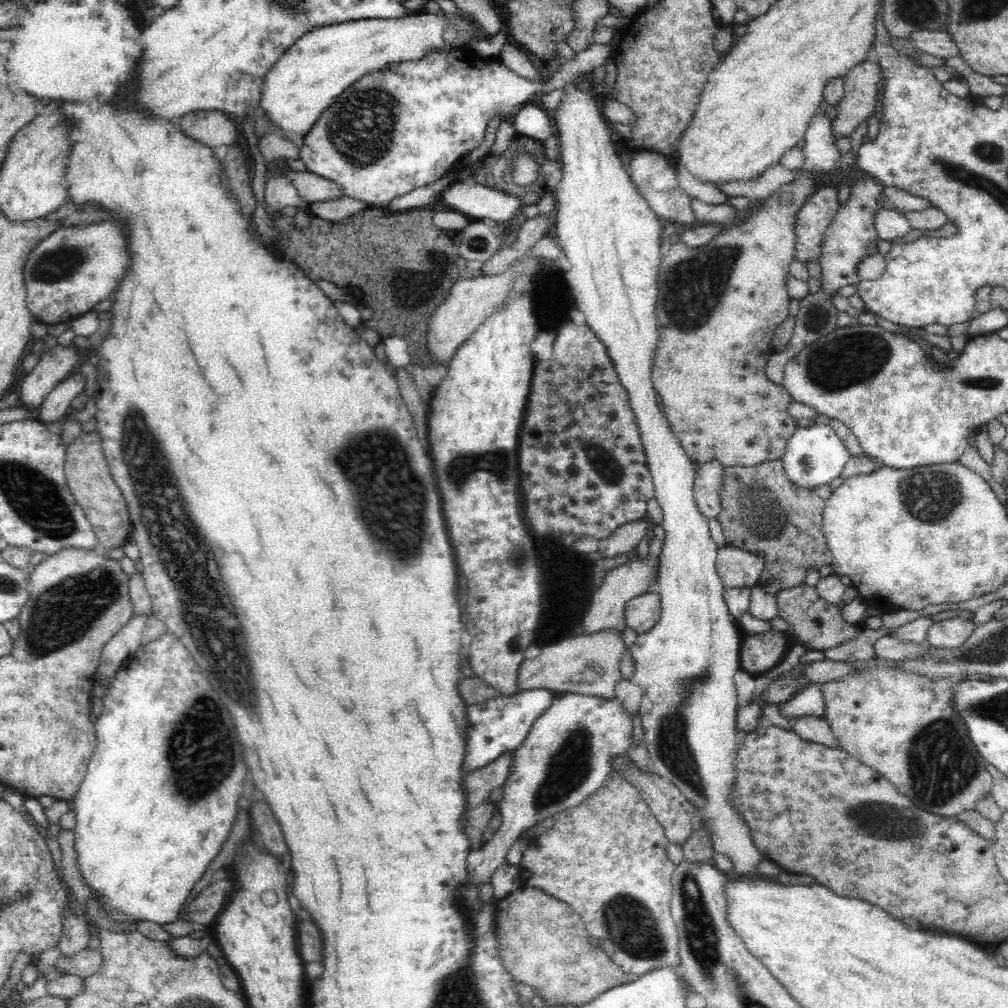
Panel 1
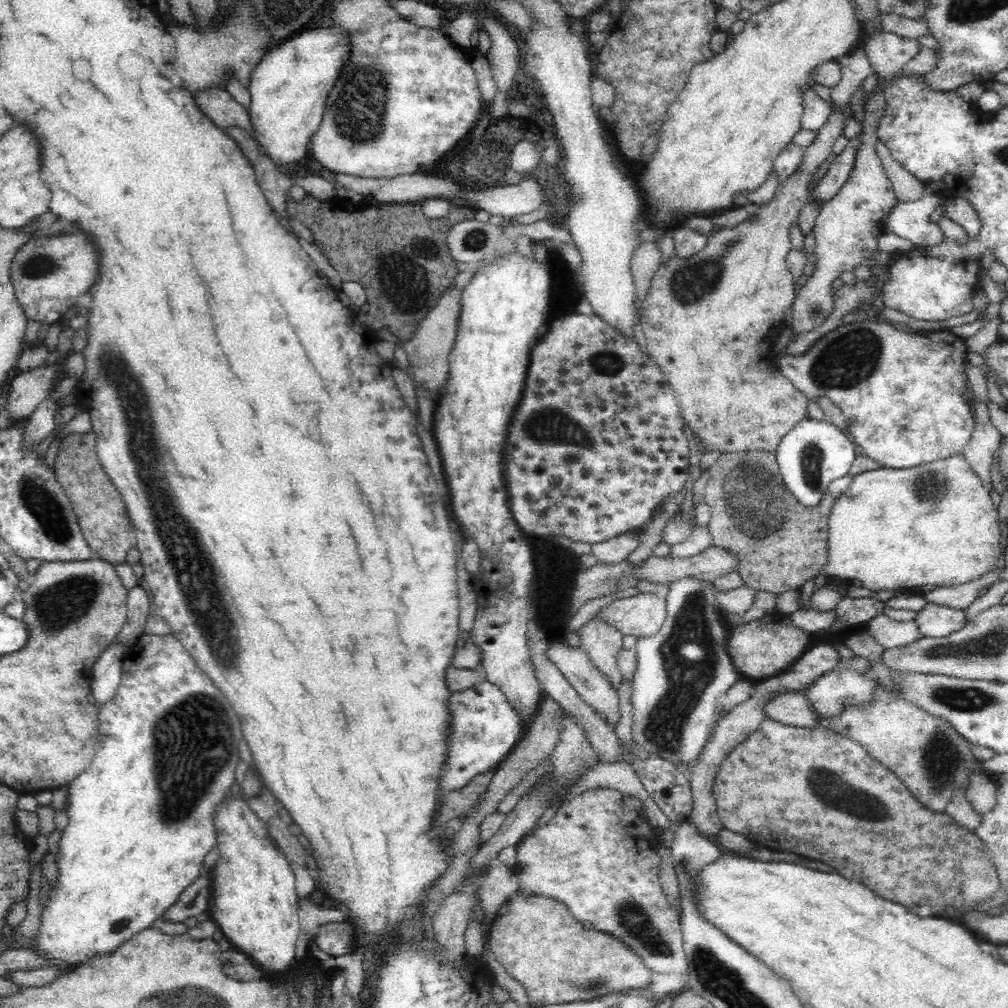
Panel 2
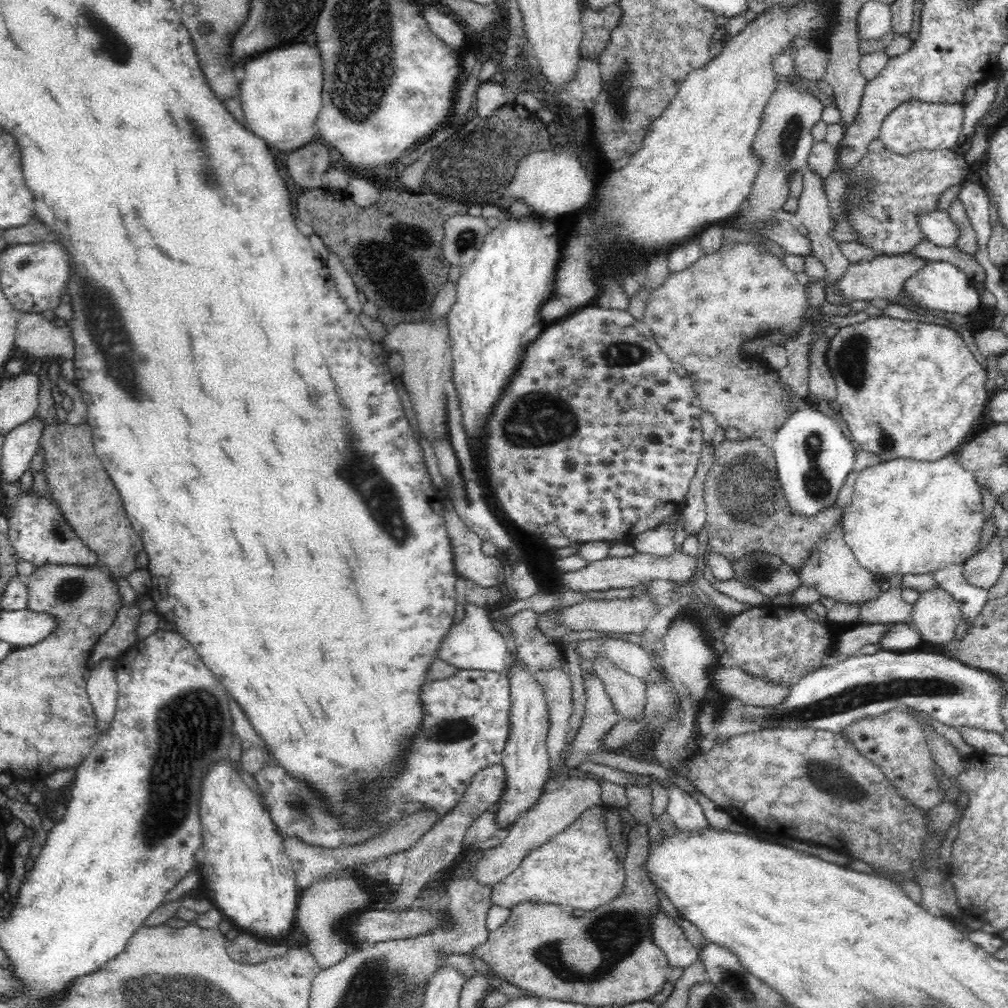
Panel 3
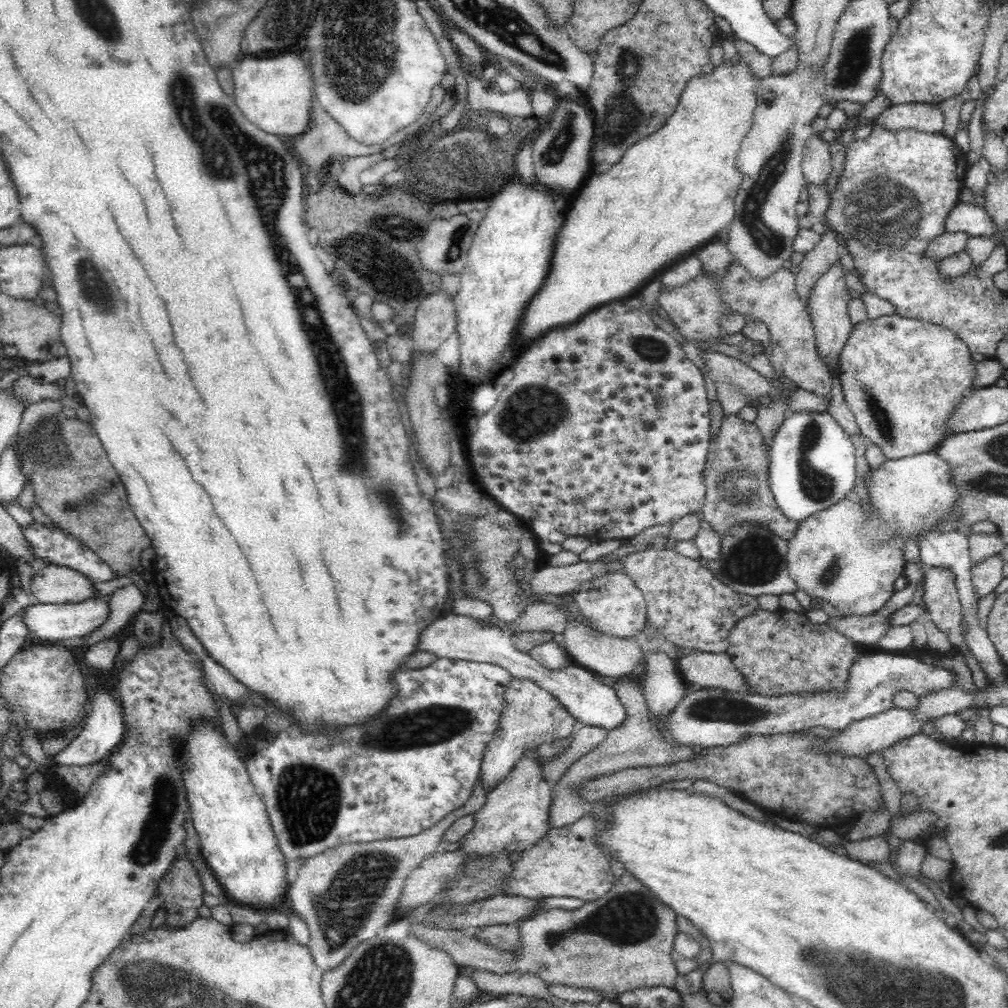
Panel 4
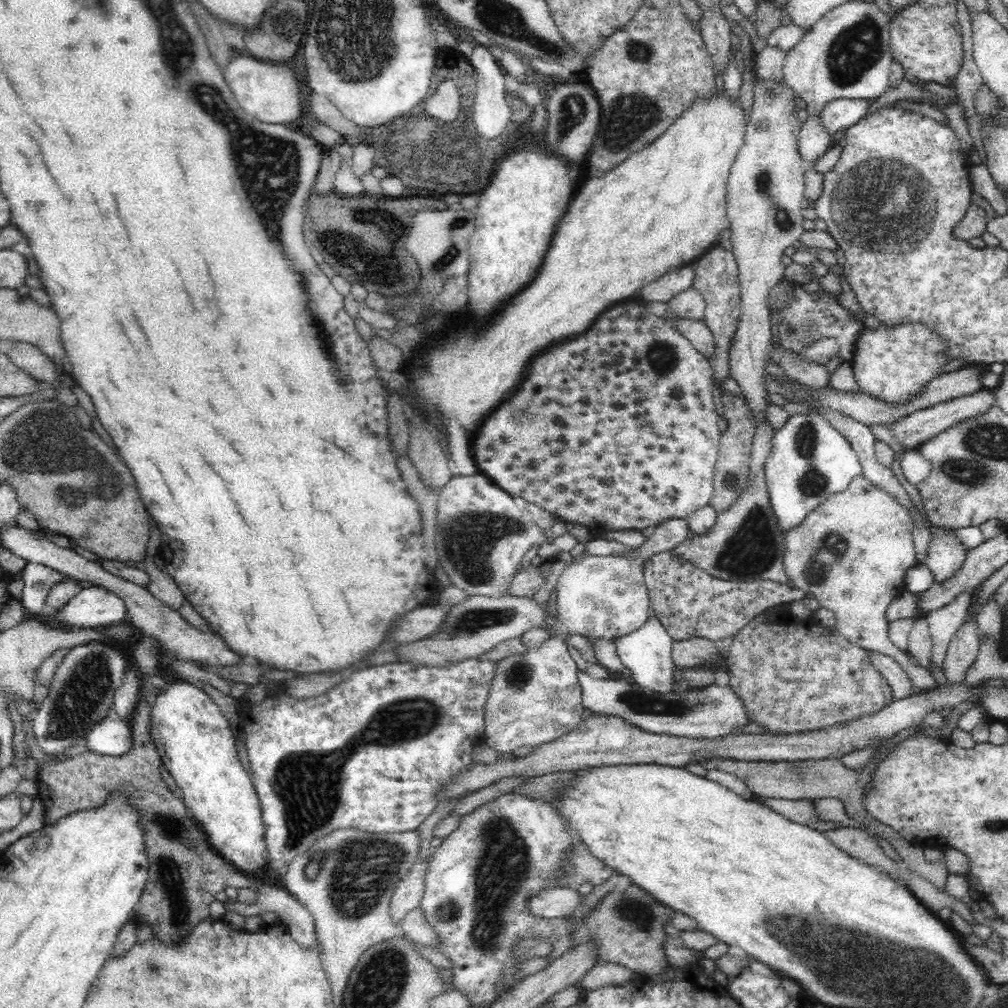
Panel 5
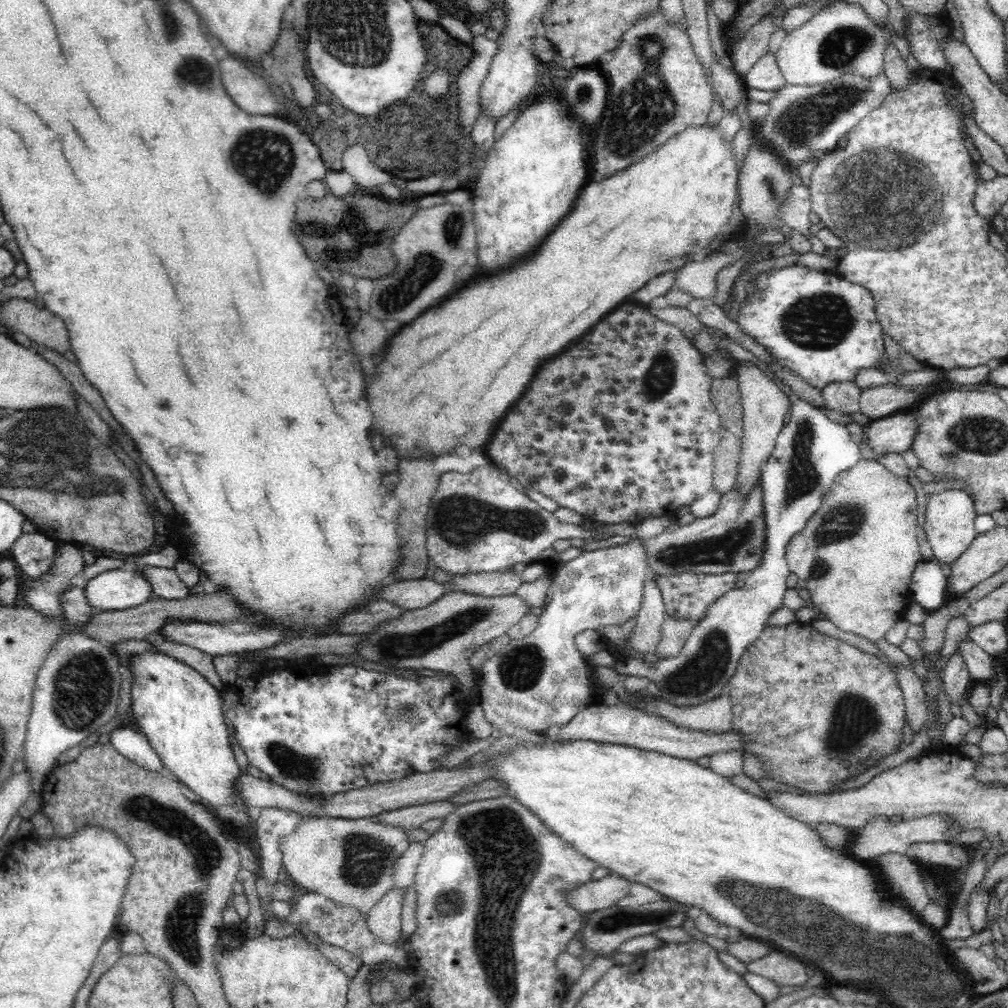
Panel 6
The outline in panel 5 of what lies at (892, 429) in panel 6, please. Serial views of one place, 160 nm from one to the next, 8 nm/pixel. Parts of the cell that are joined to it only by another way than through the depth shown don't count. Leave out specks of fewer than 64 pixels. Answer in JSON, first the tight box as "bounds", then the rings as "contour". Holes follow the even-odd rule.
{"bounds":[894,387,996,450],"contour":[[[983,387],[978,390],[978,392],[952,398],[946,402],[930,406],[930,408],[918,410],[898,419],[894,422],[894,438],[896,439],[896,442],[901,442],[904,447],[918,450],[919,446],[924,441],[930,440],[931,437],[945,431],[946,428],[961,423],[962,420],[975,419],[980,415],[985,415],[990,408],[995,407],[996,405],[994,389]]]}

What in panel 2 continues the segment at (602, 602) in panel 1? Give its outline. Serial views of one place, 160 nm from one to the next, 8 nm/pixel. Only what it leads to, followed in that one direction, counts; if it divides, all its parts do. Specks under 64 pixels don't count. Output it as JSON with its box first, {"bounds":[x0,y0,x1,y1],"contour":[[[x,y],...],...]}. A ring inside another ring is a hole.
{"bounds":[579,616,624,688],"contour":[[[599,616],[582,625],[579,630],[581,647],[602,676],[615,688],[622,684],[624,674],[618,669],[617,654],[622,650],[623,634],[601,620]]]}

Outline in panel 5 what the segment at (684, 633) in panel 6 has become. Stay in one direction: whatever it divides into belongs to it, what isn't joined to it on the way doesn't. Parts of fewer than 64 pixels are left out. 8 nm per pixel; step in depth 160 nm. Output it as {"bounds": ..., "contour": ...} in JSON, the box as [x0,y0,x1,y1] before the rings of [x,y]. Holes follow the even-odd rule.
{"bounds":[672,637,726,673],"contour":[[[702,637],[674,641],[672,656],[678,669],[714,667],[718,673],[726,670],[725,655],[720,645]]]}

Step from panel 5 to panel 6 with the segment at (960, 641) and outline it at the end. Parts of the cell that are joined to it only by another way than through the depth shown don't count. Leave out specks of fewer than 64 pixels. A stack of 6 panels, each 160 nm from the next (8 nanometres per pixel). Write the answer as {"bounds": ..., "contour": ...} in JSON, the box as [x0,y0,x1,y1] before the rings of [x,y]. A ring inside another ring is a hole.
{"bounds":[942,648,972,701],"contour":[[[959,648],[950,658],[947,658],[942,669],[942,677],[948,700],[958,701],[960,696],[964,694],[964,690],[969,690],[972,685],[968,665]]]}

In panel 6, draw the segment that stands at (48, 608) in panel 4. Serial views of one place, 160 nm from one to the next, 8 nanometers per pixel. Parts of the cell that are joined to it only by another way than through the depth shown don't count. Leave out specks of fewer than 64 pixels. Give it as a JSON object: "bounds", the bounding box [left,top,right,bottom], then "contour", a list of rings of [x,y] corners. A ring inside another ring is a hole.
{"bounds":[84,570,153,612],"contour":[[[108,570],[88,580],[84,589],[86,604],[100,612],[121,611],[144,604],[152,597],[153,588],[146,577],[134,571]]]}

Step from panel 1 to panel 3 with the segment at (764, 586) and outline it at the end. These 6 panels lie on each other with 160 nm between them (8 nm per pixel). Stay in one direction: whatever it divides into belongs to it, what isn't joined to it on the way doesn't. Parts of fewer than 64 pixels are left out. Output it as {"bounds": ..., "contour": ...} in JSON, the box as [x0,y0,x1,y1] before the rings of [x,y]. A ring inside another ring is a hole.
{"bounds":[703,437,857,574],"contour":[[[754,437],[737,441],[724,440],[716,448],[713,456],[715,458],[706,478],[706,490],[704,490],[706,495],[703,496],[707,506],[705,527],[709,534],[708,548],[722,557],[726,557],[726,560],[732,564],[754,553],[768,553],[782,559],[792,571],[799,574],[799,570],[809,557],[811,550],[841,525],[843,507],[853,494],[857,477],[854,474],[848,474],[834,506],[823,508],[818,515],[802,517],[791,512],[788,507],[786,494],[784,494],[777,476],[774,453],[769,444],[760,439],[754,439]]]}

